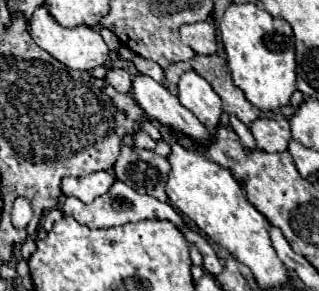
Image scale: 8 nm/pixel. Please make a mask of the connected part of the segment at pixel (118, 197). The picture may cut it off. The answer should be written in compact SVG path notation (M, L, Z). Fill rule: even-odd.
M118 180L112 184L112 188L104 196L98 196L92 204L82 204L76 198L66 198L66 206L62 204L62 212L74 216L80 224L84 224L88 228L114 228L114 226L122 226L126 222L140 222L140 220L146 220L146 218L170 220L174 226L182 226L180 214L168 202L160 202L152 196L138 194L136 190L132 190L130 186L126 186Z

